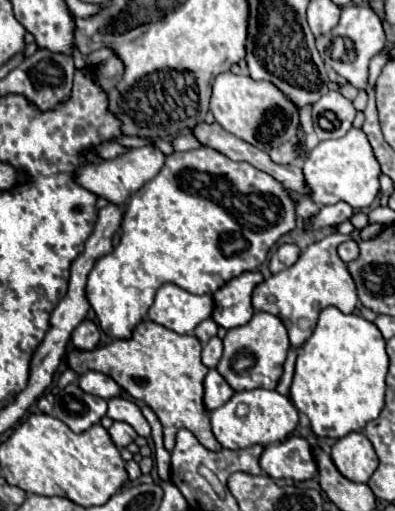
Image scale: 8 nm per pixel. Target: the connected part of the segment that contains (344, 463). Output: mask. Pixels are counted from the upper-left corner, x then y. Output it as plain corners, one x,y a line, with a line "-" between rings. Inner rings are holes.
356,431
338,439
330,449
332,461
338,471
356,483
366,483
378,467
378,457
370,439

